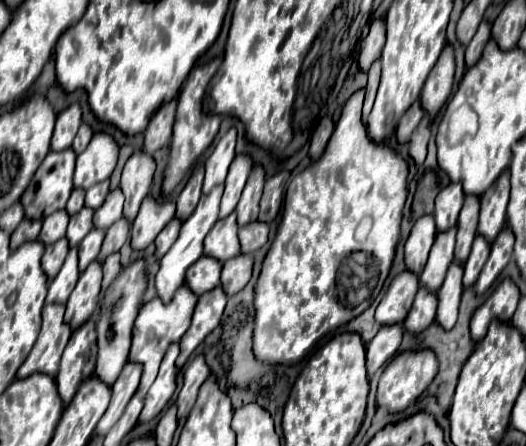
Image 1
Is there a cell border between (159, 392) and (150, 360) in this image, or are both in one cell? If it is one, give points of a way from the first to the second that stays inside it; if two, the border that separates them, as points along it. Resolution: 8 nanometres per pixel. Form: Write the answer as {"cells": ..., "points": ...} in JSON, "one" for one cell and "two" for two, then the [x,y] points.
{"cells":"two","points":[[144,399],[150,386],[156,381],[159,367],[168,348],[173,343],[179,343]]}

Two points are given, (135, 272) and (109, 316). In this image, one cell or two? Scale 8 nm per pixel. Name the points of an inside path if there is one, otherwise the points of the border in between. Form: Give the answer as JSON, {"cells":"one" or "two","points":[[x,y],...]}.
{"cells":"one","points":[[108,304]]}

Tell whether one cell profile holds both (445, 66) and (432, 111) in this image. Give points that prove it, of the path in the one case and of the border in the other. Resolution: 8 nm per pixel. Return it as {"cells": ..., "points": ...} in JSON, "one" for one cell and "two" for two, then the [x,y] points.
{"cells":"one","points":[[437,96]]}

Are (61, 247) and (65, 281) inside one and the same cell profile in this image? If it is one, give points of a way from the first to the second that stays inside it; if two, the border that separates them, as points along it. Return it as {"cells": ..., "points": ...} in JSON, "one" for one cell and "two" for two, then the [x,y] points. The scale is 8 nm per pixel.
{"cells":"two","points":[[49,283],[52,283],[56,279],[58,272],[60,272],[60,270],[62,269],[62,266],[66,261],[69,249]]}

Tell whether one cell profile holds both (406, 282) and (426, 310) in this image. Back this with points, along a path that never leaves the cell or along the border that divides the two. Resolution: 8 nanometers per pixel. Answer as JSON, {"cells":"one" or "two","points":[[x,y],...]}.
{"cells":"two","points":[[403,325],[404,320],[407,319],[409,311],[411,311],[412,309],[413,303],[415,303],[416,294],[419,292],[421,286]]}

